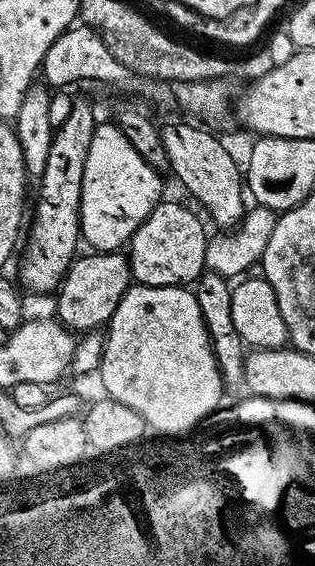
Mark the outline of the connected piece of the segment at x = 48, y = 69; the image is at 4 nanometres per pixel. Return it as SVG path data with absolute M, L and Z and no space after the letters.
M72 26L67 31L61 33L59 38L46 50L42 65L43 83L52 90L64 90L75 80L105 80L108 84L113 84L116 88L129 88L132 92L145 92L148 96L156 96L160 92L161 85L157 81L150 80L146 76L137 76L106 46L106 42L96 33L95 28L87 26Z

